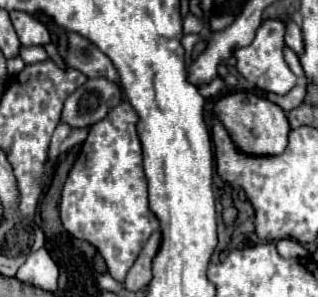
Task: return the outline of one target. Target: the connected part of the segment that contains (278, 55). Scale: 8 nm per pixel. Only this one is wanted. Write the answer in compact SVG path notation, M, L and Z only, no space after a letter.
M267 20L259 26L255 40L247 46L247 48L239 48L235 52L235 60L237 60L237 70L243 78L255 82L257 88L265 90L265 92L275 92L279 96L287 94L295 84L297 84L297 76L289 70L287 62L283 60L283 34L285 34L285 24L281 20Z

